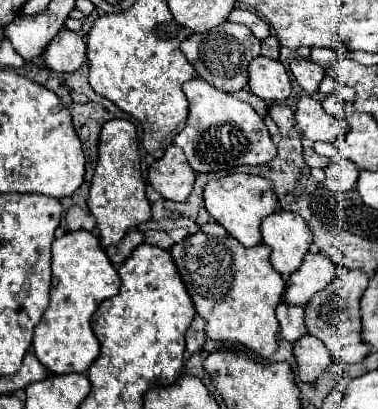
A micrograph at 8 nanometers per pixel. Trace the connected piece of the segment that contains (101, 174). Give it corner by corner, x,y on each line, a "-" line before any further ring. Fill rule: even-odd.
111,119
103,125
99,137
99,161
87,199
89,211
97,221
101,247
117,245
129,229
149,221
151,217
151,203
145,197
145,181
141,177
137,149
137,129
131,121

